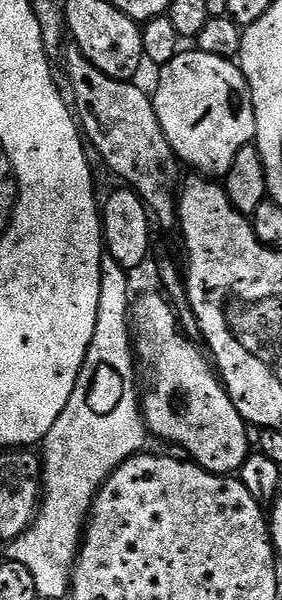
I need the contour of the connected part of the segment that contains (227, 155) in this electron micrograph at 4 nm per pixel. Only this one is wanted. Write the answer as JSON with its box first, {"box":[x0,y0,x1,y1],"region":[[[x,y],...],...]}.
{"box":[151,52,257,179],"region":[[[178,52],[170,62],[160,66],[158,73],[161,74],[157,77],[157,90],[152,90],[151,93],[155,115],[159,119],[159,127],[163,127],[167,143],[171,143],[173,153],[182,166],[190,165],[193,168],[190,170],[210,179],[223,179],[231,171],[235,155],[239,155],[243,147],[254,144],[257,128],[253,100],[249,94],[249,84],[241,73],[240,64],[219,59],[219,55],[192,52]]]}

